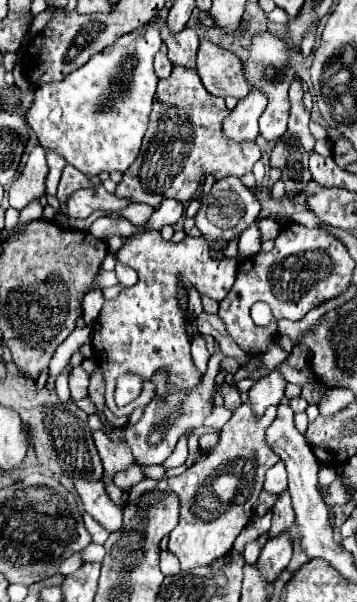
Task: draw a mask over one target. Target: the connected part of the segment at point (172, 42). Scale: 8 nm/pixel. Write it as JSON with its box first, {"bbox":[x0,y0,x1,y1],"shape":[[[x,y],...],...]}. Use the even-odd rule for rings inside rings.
{"bbox":[151,17,199,69],"shape":[[[155,17],[151,21],[151,25],[161,25],[163,29],[163,43],[167,45],[167,57],[171,61],[171,65],[181,65],[187,69],[195,67],[195,59],[197,59],[197,49],[199,49],[199,39],[195,35],[193,29],[183,29],[179,35],[171,35],[171,31],[167,31],[167,23],[165,19]]]}

